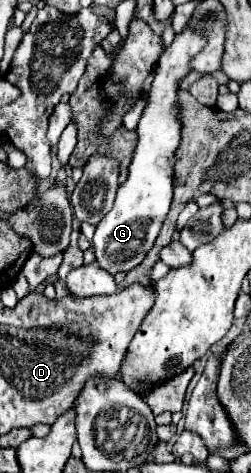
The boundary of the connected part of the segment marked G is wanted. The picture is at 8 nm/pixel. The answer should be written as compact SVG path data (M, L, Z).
M185 27L183 33L175 35L175 41L165 47L163 55L159 57L157 65L155 65L155 73L153 73L153 83L151 83L151 89L147 93L147 105L143 109L143 115L137 123L137 147L133 151L133 159L131 159L131 165L129 165L129 175L127 175L127 181L119 187L117 191L117 197L115 197L115 205L113 209L101 219L101 223L97 225L97 231L95 231L95 237L93 237L93 245L95 245L95 257L99 261L99 265L109 271L109 273L119 273L119 271L131 271L135 269L143 259L145 255L149 253L149 249L153 247L157 235L159 235L159 229L163 227L163 221L169 213L169 207L171 207L171 199L173 199L173 165L177 161L177 149L181 145L181 109L179 109L179 97L177 97L177 91L179 91L179 83L183 77L187 77L191 73L191 59L201 51L201 47L205 45L205 39L191 31L189 27Z

